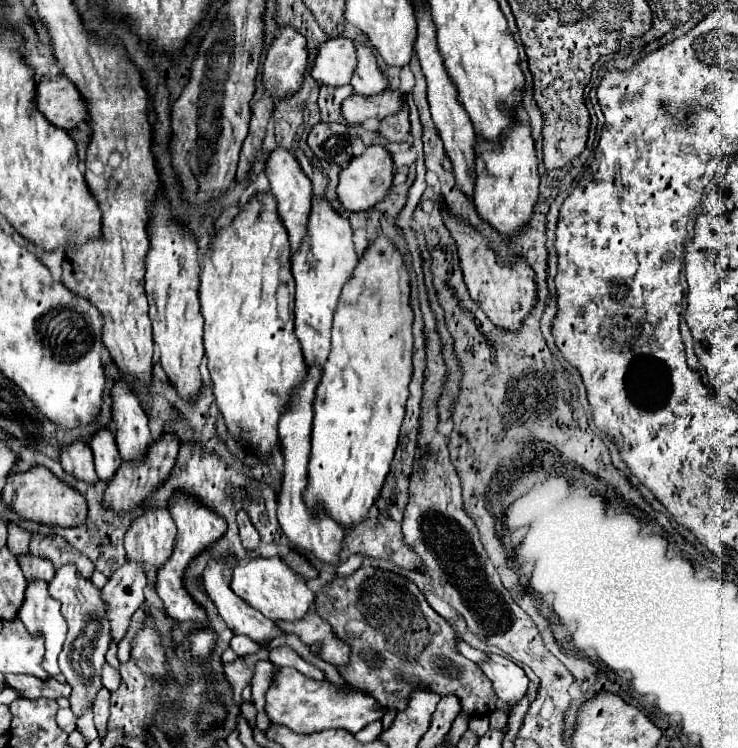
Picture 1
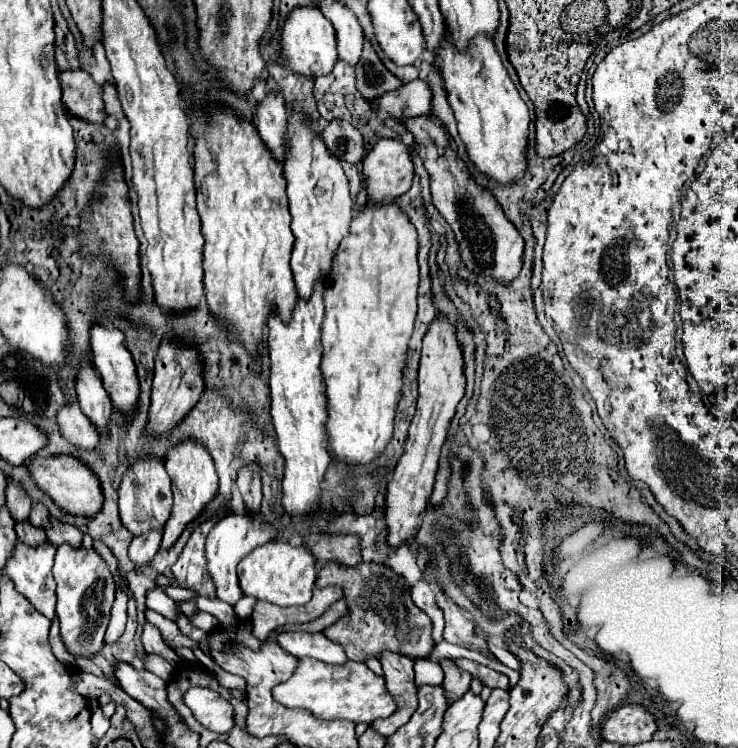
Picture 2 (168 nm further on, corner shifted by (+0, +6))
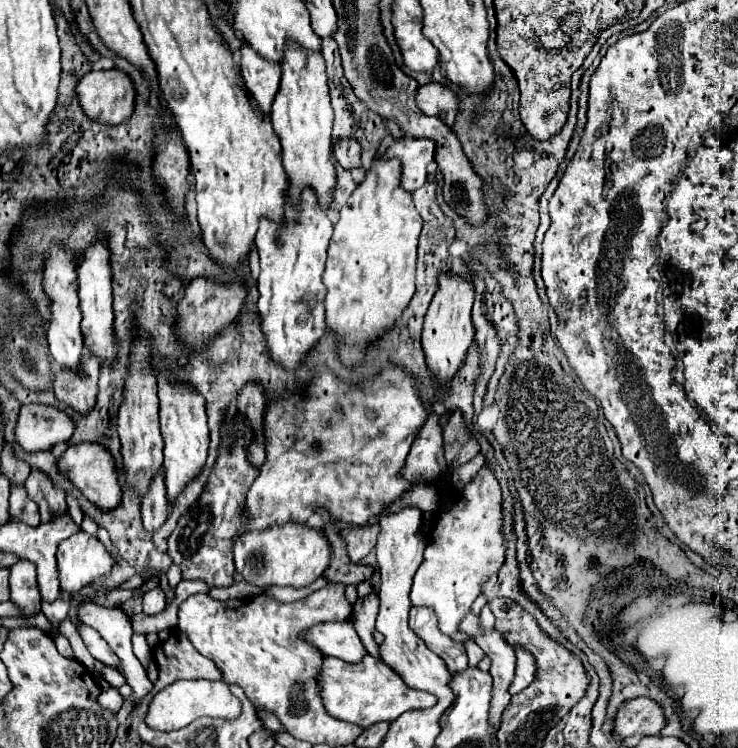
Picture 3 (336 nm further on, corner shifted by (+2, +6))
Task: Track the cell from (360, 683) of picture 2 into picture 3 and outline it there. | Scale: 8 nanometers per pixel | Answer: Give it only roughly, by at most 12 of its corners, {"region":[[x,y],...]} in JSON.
{"region":[[323,658],[317,684],[333,718],[361,728],[431,708],[385,662]]}

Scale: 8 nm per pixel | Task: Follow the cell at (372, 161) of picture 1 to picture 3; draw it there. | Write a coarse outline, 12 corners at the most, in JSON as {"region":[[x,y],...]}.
{"region":[[425,138],[395,140],[381,158],[401,160],[401,188],[425,184],[435,144]]}

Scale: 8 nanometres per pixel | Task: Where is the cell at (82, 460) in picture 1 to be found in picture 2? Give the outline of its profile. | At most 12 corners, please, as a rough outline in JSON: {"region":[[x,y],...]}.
{"region":[[77,402],[61,406],[57,420],[73,446],[99,444],[95,424]]}

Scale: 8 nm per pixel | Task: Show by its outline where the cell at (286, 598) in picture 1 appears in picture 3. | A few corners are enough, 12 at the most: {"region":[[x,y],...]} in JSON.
{"region":[[305,524],[235,540],[245,582],[307,588],[331,558]]}

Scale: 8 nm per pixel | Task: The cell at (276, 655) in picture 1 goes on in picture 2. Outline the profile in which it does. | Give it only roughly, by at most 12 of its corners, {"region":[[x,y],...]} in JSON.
{"region":[[285,632],[281,648],[297,658],[347,662],[341,644],[325,634]]}

